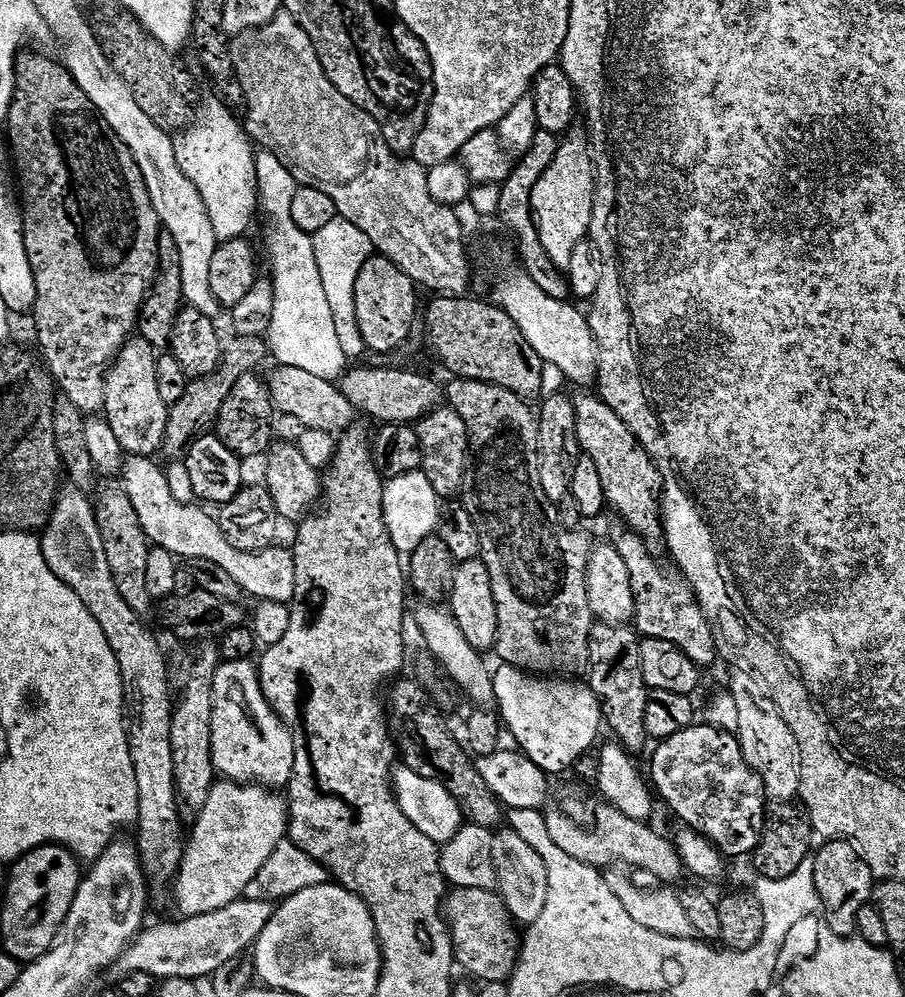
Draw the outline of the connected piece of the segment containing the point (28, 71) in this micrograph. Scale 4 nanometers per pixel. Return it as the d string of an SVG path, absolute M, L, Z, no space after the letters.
M21 51L16 57L14 66L14 90L12 101L8 107L6 123L8 123L8 137L6 143L10 149L10 159L14 165L14 176L18 181L18 199L20 201L20 217L22 218L22 238L26 246L26 258L30 258L30 270L34 274L34 306L30 313L32 324L36 327L36 340L44 351L43 365L55 387L81 410L87 409L87 404L99 405L104 399L104 373L108 365L118 354L118 350L133 335L138 324L140 307L148 287L152 285L158 271L158 234L162 225L158 214L154 210L154 202L150 202L150 194L146 190L146 182L142 178L142 170L138 170L138 162L130 154L130 150L110 130L110 122L106 122L104 115L82 94L78 82L69 74L67 68L59 59L51 60L40 52Z

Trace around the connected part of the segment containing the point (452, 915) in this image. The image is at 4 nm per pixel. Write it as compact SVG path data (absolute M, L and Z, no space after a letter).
M457 888L456 904L445 903L442 908L443 915L450 921L452 933L452 946L455 959L468 972L473 972L480 980L507 981L511 977L512 969L516 967L518 953L521 950L522 936L516 933L517 925L509 915L507 906L492 888Z

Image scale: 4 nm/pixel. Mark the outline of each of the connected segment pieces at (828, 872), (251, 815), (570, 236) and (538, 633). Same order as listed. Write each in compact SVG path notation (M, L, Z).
M828 838L811 857L814 862L814 886L824 907L824 917L839 936L852 936L855 929L855 914L864 904L869 903L874 891L874 877L856 848L847 840Z
M220 778L213 783L205 804L195 813L194 818L196 821L192 824L192 837L187 837L185 841L180 866L172 883L172 900L176 902L177 913L183 917L218 910L243 895L246 883L254 878L276 843L285 839L288 806L285 797L271 787L256 782Z
M573 126L563 133L557 143L554 158L542 171L530 192L529 206L536 223L539 241L554 262L554 266L564 270L570 263L574 246L588 236L590 218L594 210L596 193L596 161L590 147L590 140L579 127Z
M463 378L449 379L449 384L446 384L446 400L450 407L458 414L458 418L462 418L462 422L466 422L466 434L468 435L468 465L464 467L464 477L462 478L462 486L458 493L458 500L461 505L464 506L466 513L469 514L473 520L473 524L476 527L479 542L480 552L479 559L484 561L486 570L490 570L490 590L494 590L494 606L496 607L496 613L498 614L498 626L496 627L496 642L494 645L494 652L500 655L499 659L505 664L514 666L515 668L523 668L524 671L533 674L547 674L557 678L580 678L589 671L590 657L588 658L588 639L592 636L592 624L594 625L594 617L590 610L590 606L587 605L587 572L590 569L590 561L588 562L588 540L580 532L571 532L568 528L563 528L560 524L555 524L554 521L548 517L548 512L544 507L549 507L549 500L546 498L546 494L542 494L542 487L537 487L536 482L536 468L535 468L535 456L532 456L532 441L533 441L533 423L537 416L530 416L529 413L533 410L533 405L529 403L525 397L514 394L510 390L506 390L506 386L498 386L497 384L491 384L490 382L482 382L481 380L466 380Z

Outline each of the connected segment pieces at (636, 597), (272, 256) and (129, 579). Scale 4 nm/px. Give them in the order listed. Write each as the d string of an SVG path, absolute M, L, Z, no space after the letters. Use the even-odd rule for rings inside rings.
M614 520L608 528L610 542L618 554L619 563L626 566L633 594L633 625L643 636L662 638L674 643L697 667L706 668L716 656L712 630L701 610L696 592L680 568L674 564L661 566L650 554L645 537Z
M267 150L255 153L254 170L258 212L264 215L264 248L272 267L273 312L266 331L271 359L277 365L296 366L307 373L335 381L345 371L346 358L334 330L334 318L330 318L326 294L322 291L312 237L295 224L294 218L290 218L290 205L298 187L296 179L290 170L286 170L279 155Z
M101 487L94 496L94 511L98 534L102 534L102 550L106 550L106 562L110 565L110 578L114 578L118 594L126 598L126 606L130 606L130 610L134 610L137 616L147 617L147 612L151 608L153 611L154 608L154 599L147 592L145 579L146 556L150 541L139 525L130 498L124 493L123 487L104 489Z

